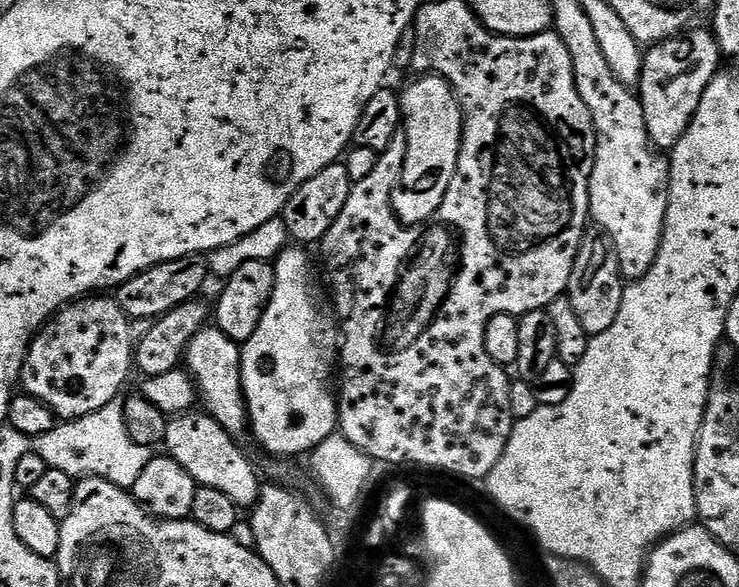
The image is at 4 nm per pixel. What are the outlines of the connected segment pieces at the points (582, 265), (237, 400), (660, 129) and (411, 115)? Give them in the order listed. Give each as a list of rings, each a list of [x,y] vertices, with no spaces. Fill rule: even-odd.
[[[589,227],[580,243],[566,293],[570,306],[574,306],[589,338],[614,326],[614,318],[618,318],[618,309],[622,306],[625,287],[626,281],[620,269],[618,250],[614,246],[612,235],[603,228]]]
[[[206,326],[194,334],[186,357],[186,370],[196,381],[199,399],[203,411],[222,426],[222,430],[231,436],[243,437],[249,431],[248,404],[244,401],[244,383],[242,382],[242,362],[240,361],[241,345],[236,344],[222,330],[215,326]]]
[[[693,27],[679,36],[661,40],[644,52],[644,65],[638,85],[638,95],[642,114],[646,114],[646,130],[652,139],[652,147],[657,150],[671,150],[686,134],[706,86],[721,71],[722,53],[716,37],[707,27]]]
[[[424,74],[399,93],[402,130],[406,134],[400,183],[392,192],[392,209],[403,224],[415,226],[429,220],[442,206],[456,173],[464,141],[464,111],[455,91],[443,76]]]

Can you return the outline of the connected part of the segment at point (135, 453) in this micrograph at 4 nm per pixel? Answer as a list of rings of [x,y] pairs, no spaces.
[[[120,398],[111,400],[94,414],[57,423],[50,434],[35,437],[34,451],[45,458],[68,456],[66,467],[73,478],[100,476],[125,490],[132,489],[134,482],[138,482],[138,474],[146,470],[154,455],[152,448],[142,446],[130,438],[124,417],[124,400]]]

